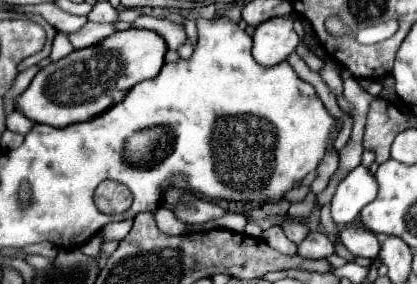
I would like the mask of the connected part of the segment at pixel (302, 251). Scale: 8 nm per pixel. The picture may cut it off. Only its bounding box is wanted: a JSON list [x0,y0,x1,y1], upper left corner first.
[297,232,335,260]

